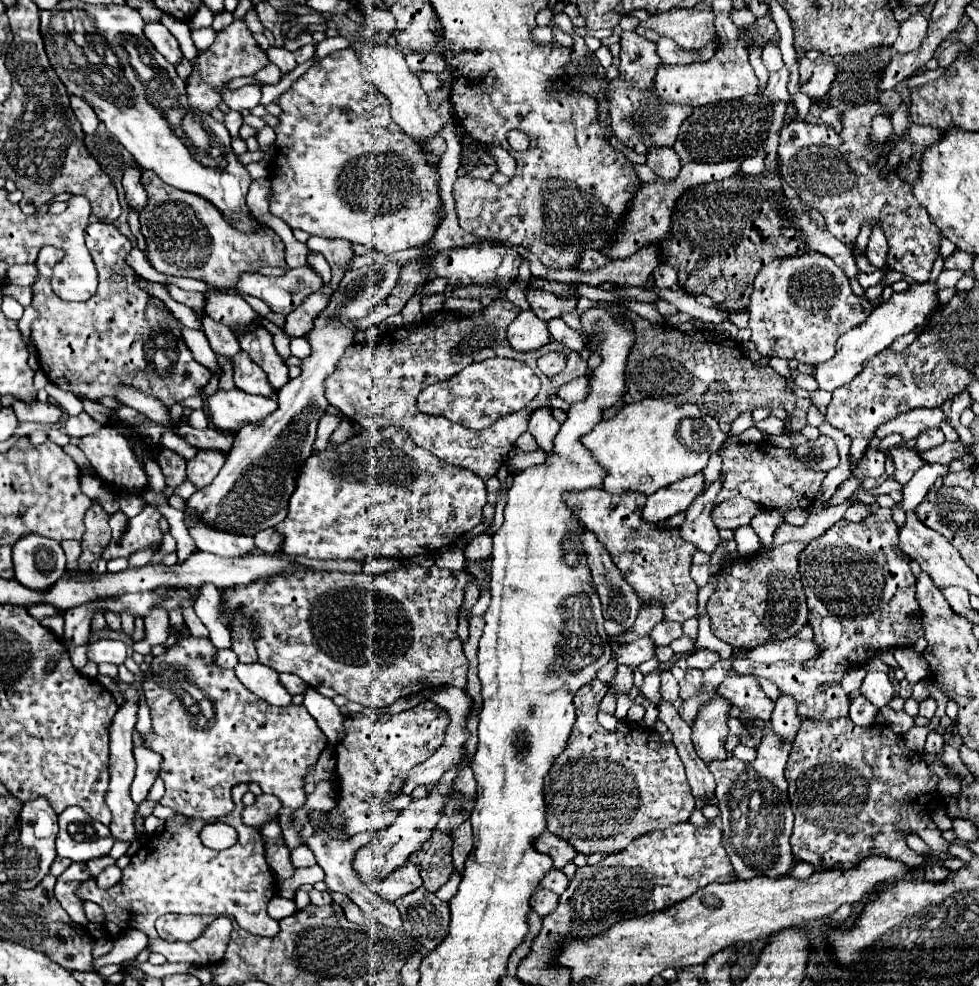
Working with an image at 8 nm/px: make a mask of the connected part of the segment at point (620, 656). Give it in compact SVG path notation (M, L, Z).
M649 636L637 638L635 642L617 648L617 650L613 652L613 656L615 656L615 660L617 660L619 664L637 668L641 662L645 662L645 660L649 660L649 658L655 658L655 642L653 642Z

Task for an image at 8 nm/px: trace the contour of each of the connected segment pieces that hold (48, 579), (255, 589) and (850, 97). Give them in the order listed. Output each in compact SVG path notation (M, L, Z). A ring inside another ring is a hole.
M25 534L13 546L15 578L33 590L47 590L65 574L65 554L59 542Z
M401 566L397 570L389 570L389 572L379 574L379 576L371 576L371 574L365 574L365 572L361 572L361 574L341 574L341 572L319 572L319 570L301 570L301 572L289 570L283 576L271 576L271 578L265 578L265 580L257 580L249 586L227 588L227 590L223 590L223 594L227 598L227 608L243 612L249 618L255 618L255 624L257 624L255 646L257 646L257 654L259 654L261 664L265 664L265 666L269 666L277 672L297 674L309 686L329 686L329 688L337 690L341 696L349 698L351 702L359 702L359 704L371 706L371 708L381 708L381 706L393 704L401 696L409 696L413 692L425 692L433 686L449 684L449 686L465 688L469 662L463 654L463 644L457 636L457 618L459 618L459 606L463 602L465 586L469 582L471 582L471 576L467 572L453 572L453 570L443 570L443 568L437 568L437 566L431 566L431 568Z
M877 46L877 50L863 50L861 54L849 54L845 58L839 58L837 74L835 74L833 86L827 94L831 98L831 104L821 106L821 104L813 102L805 120L815 122L815 124L831 124L831 126L837 126L837 130L839 130L841 128L841 122L839 122L841 110L849 110L849 106L861 106L865 102L873 102L879 98L881 74L885 72L885 66L891 62L891 56L893 56L891 46Z

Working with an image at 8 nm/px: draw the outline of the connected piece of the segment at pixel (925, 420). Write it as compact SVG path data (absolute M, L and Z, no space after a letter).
M941 408L937 410L909 410L885 424L881 424L876 430L876 436L883 439L893 432L901 434L905 440L917 438L927 428L939 428L945 420L945 412Z

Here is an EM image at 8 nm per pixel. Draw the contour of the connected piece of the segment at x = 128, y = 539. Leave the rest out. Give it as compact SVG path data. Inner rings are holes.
M145 504L143 512L129 520L129 530L119 540L111 540L111 544L103 552L103 558L113 560L119 556L127 556L127 552L137 552L147 546L159 548L161 542L159 518L163 518L159 508L153 504Z

